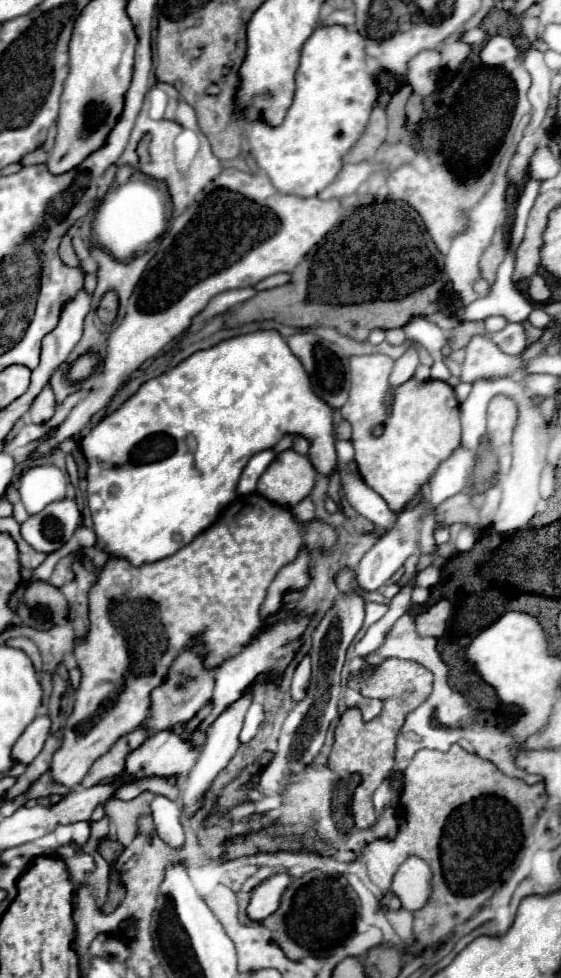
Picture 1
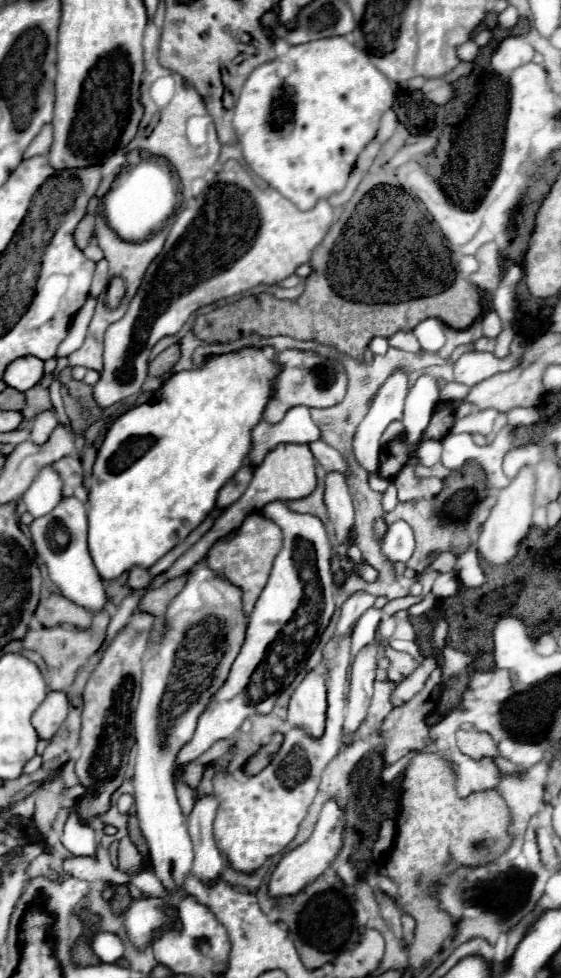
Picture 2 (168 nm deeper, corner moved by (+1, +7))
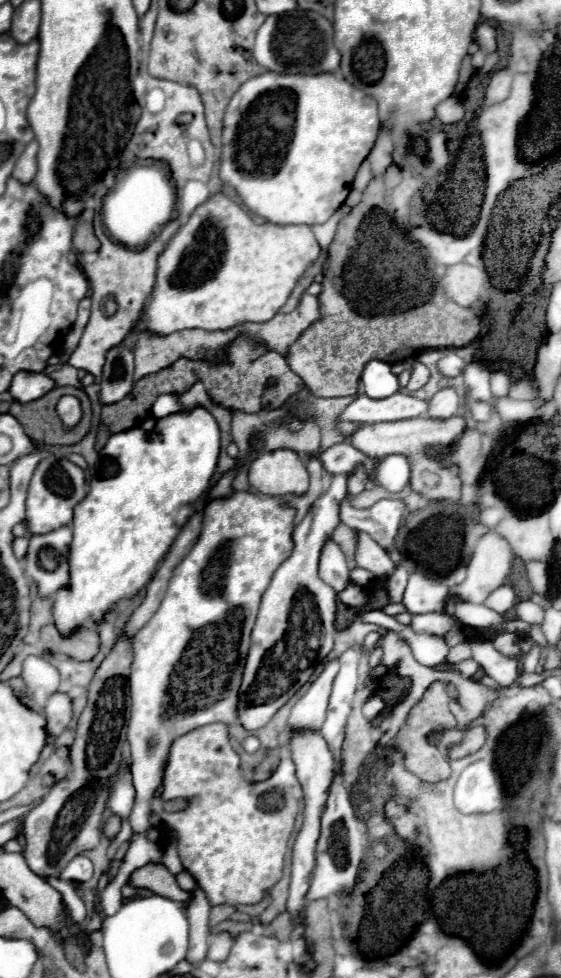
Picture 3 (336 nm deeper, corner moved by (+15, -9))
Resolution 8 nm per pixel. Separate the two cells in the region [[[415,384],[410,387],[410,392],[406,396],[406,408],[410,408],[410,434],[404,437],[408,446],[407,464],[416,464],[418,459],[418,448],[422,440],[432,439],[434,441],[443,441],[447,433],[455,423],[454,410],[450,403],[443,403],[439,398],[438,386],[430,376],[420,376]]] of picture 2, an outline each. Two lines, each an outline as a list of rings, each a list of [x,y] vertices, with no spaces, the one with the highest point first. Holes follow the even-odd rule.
[[[420,376],[417,379],[406,396],[406,408],[410,408],[410,434],[404,437],[408,446],[406,465],[419,462],[418,448],[423,440],[423,433],[435,409],[442,403],[438,386],[430,376]]]
[[[441,403],[431,416],[430,423],[427,424],[426,431],[423,433],[423,440],[432,439],[443,441],[447,433],[455,423],[454,410],[450,403]]]

